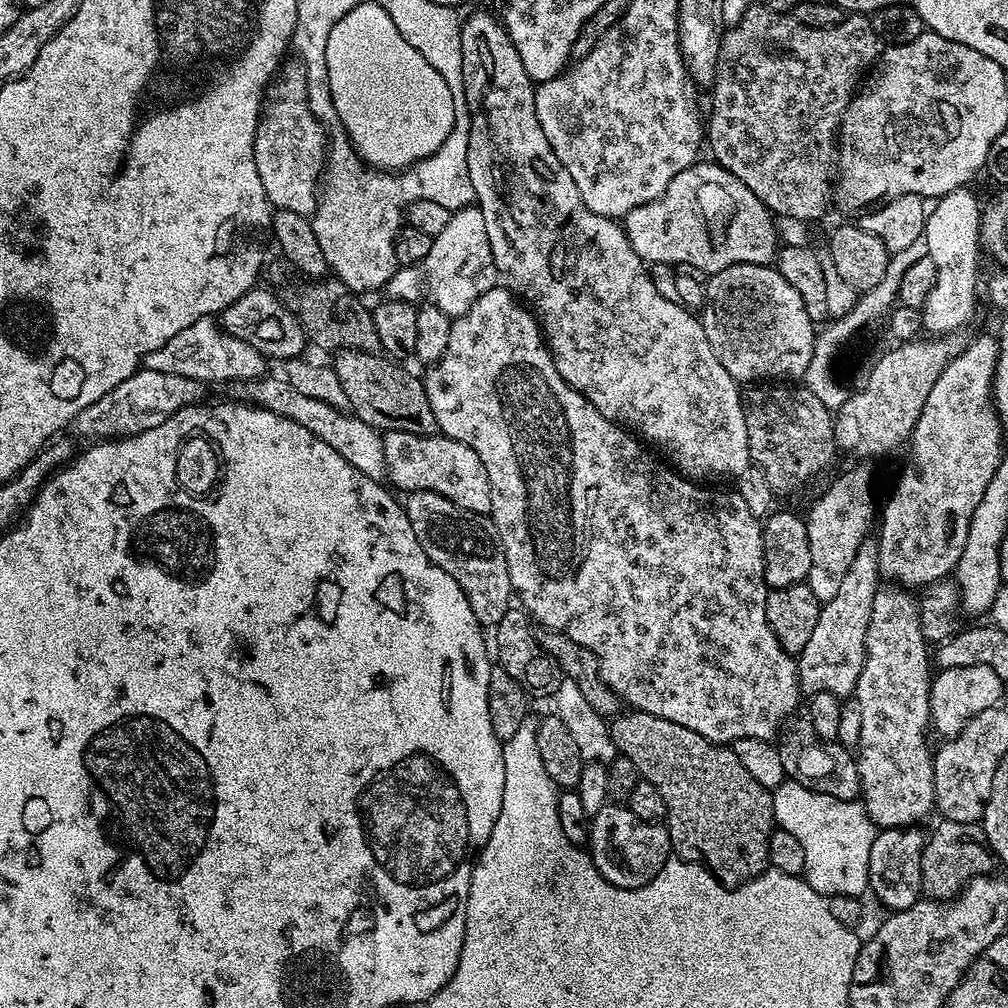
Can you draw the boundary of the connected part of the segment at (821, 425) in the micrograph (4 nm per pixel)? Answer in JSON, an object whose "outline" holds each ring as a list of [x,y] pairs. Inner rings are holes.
{"outline":[[[748,386],[741,391],[740,405],[746,418],[748,459],[764,475],[777,497],[798,491],[811,476],[818,475],[831,462],[832,455],[837,455],[833,413],[807,386]]]}

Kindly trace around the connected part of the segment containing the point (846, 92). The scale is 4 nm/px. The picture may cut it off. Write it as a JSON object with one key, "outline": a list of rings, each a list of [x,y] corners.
{"outline":[[[747,7],[741,20],[720,37],[716,83],[710,89],[712,117],[706,120],[706,144],[712,147],[711,159],[730,170],[777,217],[801,222],[818,219],[827,210],[828,200],[830,204],[840,119],[862,77],[880,59],[881,51],[880,38],[871,19],[864,14],[845,15],[840,24],[829,28],[811,28],[802,26],[802,22],[786,12]]]}

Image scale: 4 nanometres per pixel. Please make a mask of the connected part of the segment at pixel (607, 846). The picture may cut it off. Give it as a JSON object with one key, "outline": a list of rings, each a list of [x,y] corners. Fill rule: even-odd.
{"outline":[[[609,802],[590,816],[587,847],[594,866],[619,888],[641,888],[651,882],[673,855],[667,827],[663,823],[637,818],[623,803]]]}

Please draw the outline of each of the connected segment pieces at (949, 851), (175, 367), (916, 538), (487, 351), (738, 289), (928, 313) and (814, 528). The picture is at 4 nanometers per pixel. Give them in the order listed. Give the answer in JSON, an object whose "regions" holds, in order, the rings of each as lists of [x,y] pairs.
{"regions":[[[[941,819],[933,832],[927,833],[922,850],[923,895],[930,900],[955,900],[964,886],[979,876],[987,876],[997,867],[998,861],[988,847],[988,839],[979,823],[954,822]]],[[[207,316],[182,330],[182,334],[174,334],[166,346],[154,350],[144,359],[143,367],[158,370],[162,374],[178,374],[182,378],[194,378],[205,383],[216,384],[222,380],[254,380],[265,375],[266,358],[250,346],[250,342],[242,342],[242,338],[234,338],[234,334],[225,332],[213,317]]],[[[995,335],[969,339],[962,354],[949,362],[942,374],[938,374],[938,382],[934,382],[934,390],[930,390],[930,398],[926,398],[926,406],[922,406],[922,414],[910,437],[912,465],[901,474],[892,497],[882,504],[882,515],[878,520],[878,570],[881,577],[893,585],[908,590],[923,589],[936,580],[951,577],[958,558],[962,558],[962,546],[966,546],[974,506],[982,502],[982,494],[986,494],[986,486],[990,486],[990,478],[994,478],[994,470],[998,470],[1002,459],[1000,419],[996,417],[992,399],[997,347]]],[[[503,286],[486,290],[486,294],[479,296],[468,309],[451,321],[449,326],[449,342],[446,343],[445,352],[438,363],[427,370],[429,372],[423,373],[422,379],[424,389],[426,390],[426,398],[430,398],[430,410],[434,410],[437,429],[443,435],[454,438],[466,446],[470,446],[470,450],[474,450],[474,454],[478,454],[478,458],[482,458],[482,466],[486,466],[486,478],[490,482],[490,490],[492,491],[492,510],[490,515],[492,521],[498,526],[498,534],[502,538],[502,546],[506,554],[506,566],[510,570],[512,591],[518,597],[519,603],[524,611],[528,613],[529,617],[537,625],[554,632],[566,634],[566,638],[578,642],[578,646],[586,646],[586,650],[593,652],[600,660],[602,678],[620,695],[621,701],[625,705],[631,706],[635,711],[649,712],[658,718],[666,718],[670,722],[678,722],[678,726],[686,726],[686,730],[694,730],[694,734],[702,734],[702,738],[706,738],[711,744],[732,746],[735,745],[737,740],[745,740],[746,738],[771,741],[785,727],[786,721],[784,719],[787,716],[794,715],[796,707],[800,704],[800,696],[802,697],[800,669],[797,661],[794,659],[793,653],[786,651],[781,646],[774,634],[774,630],[770,630],[770,626],[766,622],[766,598],[770,589],[764,582],[764,534],[762,524],[759,519],[756,519],[754,514],[750,513],[749,507],[743,502],[738,492],[736,490],[715,492],[712,489],[715,487],[701,486],[699,483],[689,480],[687,476],[681,476],[679,472],[669,467],[663,459],[660,459],[661,461],[652,460],[651,454],[653,455],[653,453],[647,447],[645,447],[646,449],[640,448],[641,441],[631,431],[621,428],[613,420],[607,420],[583,394],[571,388],[564,381],[562,374],[558,374],[556,361],[546,347],[546,341],[541,333],[535,315],[513,293]]],[[[735,264],[707,277],[704,289],[702,323],[710,346],[738,382],[796,382],[806,374],[812,351],[816,345],[817,329],[812,329],[814,318],[802,306],[798,290],[782,278],[775,267],[767,264]]],[[[967,187],[954,190],[950,194],[939,197],[936,204],[931,205],[928,220],[924,224],[924,237],[928,247],[928,256],[938,270],[938,278],[934,278],[934,290],[926,294],[924,307],[920,309],[920,323],[923,331],[928,334],[943,334],[946,332],[960,332],[963,324],[971,318],[976,306],[976,263],[982,257],[980,243],[980,213],[981,201],[976,201],[976,196]]],[[[852,468],[845,476],[840,476],[820,497],[816,505],[806,512],[808,537],[810,538],[810,574],[807,578],[807,586],[814,590],[814,594],[822,602],[834,598],[838,591],[838,582],[842,582],[842,574],[854,562],[854,554],[858,554],[858,546],[862,546],[864,540],[869,539],[871,530],[874,528],[874,517],[878,512],[878,504],[872,501],[872,476],[864,468]]]]}

